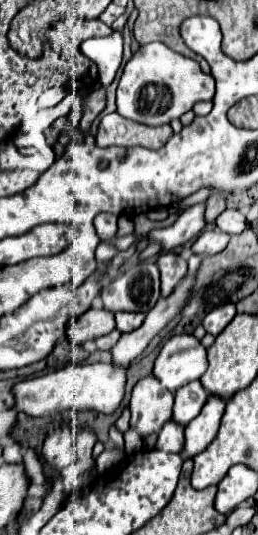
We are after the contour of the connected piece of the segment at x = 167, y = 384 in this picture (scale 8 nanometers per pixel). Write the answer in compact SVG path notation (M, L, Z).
M175 335L171 337L153 367L157 381L171 393L183 385L201 379L207 369L207 353L199 339L193 335Z

